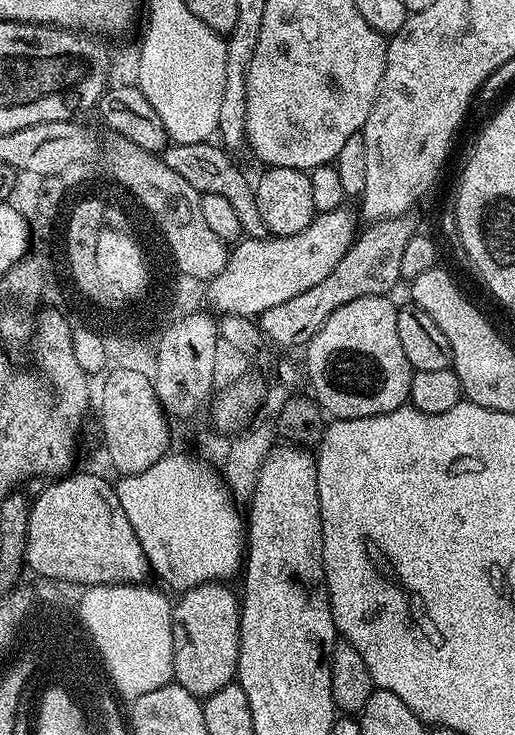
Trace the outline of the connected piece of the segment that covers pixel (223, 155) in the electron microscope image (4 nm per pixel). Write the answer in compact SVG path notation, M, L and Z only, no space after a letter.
M194 142L193 144L173 144L163 149L162 158L174 174L182 174L194 190L201 194L218 194L234 206L234 211L238 213L238 222L243 235L250 240L266 240L270 233L266 222L262 222L262 214L258 211L256 201L256 190L253 181L248 181L248 176L231 160L229 153L216 142Z

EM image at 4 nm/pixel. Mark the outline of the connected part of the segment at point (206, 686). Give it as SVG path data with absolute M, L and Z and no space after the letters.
M224 582L187 589L172 609L172 674L191 696L207 698L233 683L240 653L241 601Z

